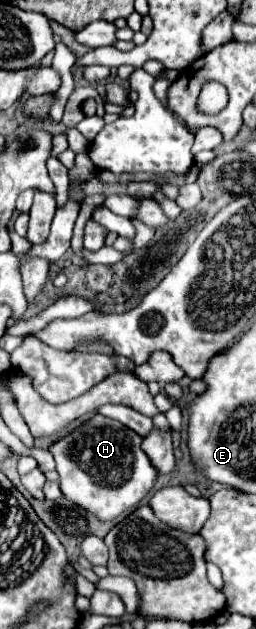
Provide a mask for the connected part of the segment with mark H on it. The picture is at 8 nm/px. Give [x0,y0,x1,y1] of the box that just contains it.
[49,413,157,521]

